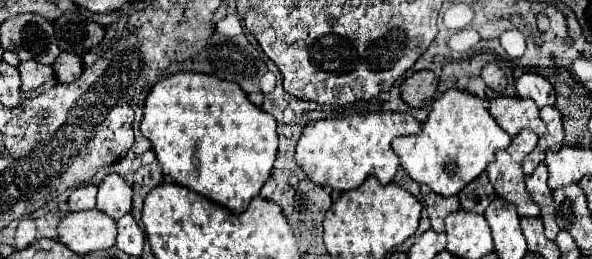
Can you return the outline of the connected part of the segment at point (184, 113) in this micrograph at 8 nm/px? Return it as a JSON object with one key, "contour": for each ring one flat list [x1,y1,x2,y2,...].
{"contour":[[179,72,157,82,141,120,141,132,151,140,163,174,233,214,243,212,271,176,277,154,275,128,275,118,251,104,239,84,199,72]]}

